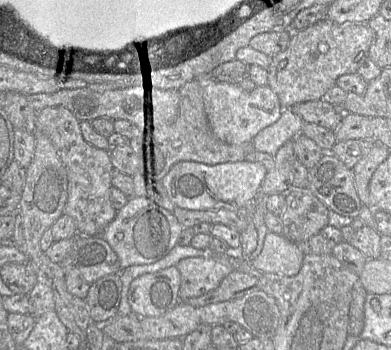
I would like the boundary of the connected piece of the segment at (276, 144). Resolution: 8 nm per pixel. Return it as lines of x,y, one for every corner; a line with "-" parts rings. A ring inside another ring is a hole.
283,108
280,118
253,138
254,149
275,157
285,142
301,133
304,123
291,108

